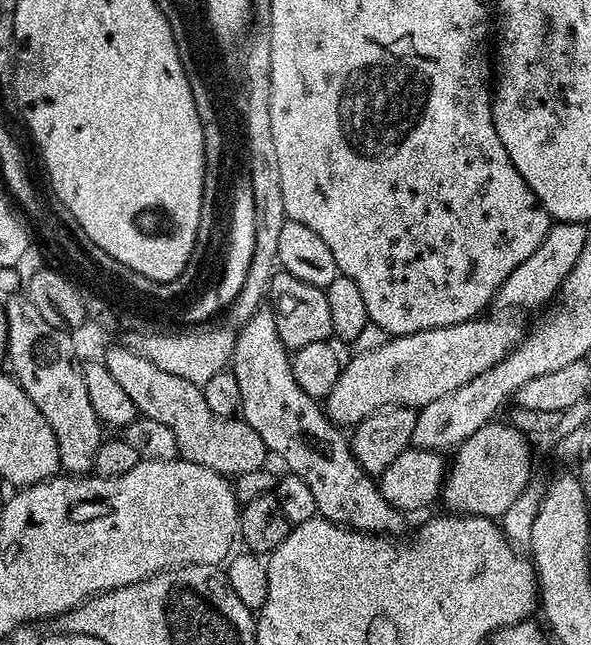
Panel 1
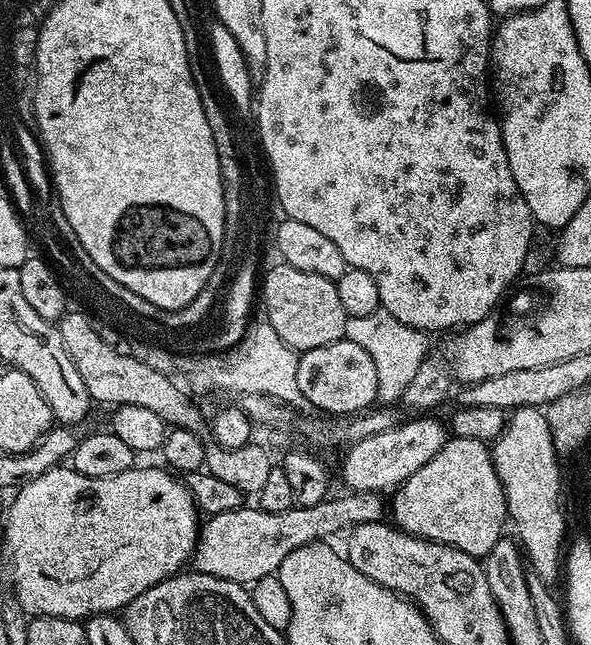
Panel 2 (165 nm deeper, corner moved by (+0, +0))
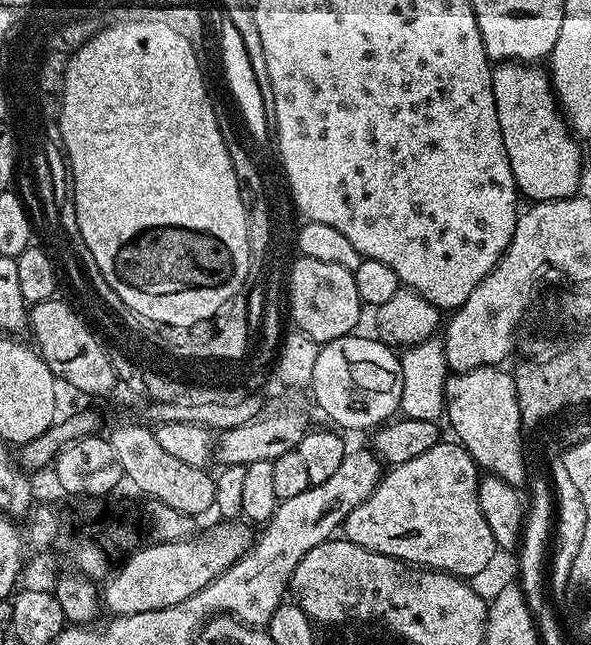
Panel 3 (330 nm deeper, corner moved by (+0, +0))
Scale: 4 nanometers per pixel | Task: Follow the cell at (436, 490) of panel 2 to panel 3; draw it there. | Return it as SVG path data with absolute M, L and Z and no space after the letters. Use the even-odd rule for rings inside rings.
M437 446L426 450L424 456L410 458L408 464L397 464L391 470L385 471L370 498L366 498L366 502L362 502L362 506L358 506L344 520L342 532L346 539L408 566L446 572L450 576L461 578L478 575L480 568L487 566L488 560L498 556L498 549L494 538L488 535L486 522L480 519L474 476L472 480L472 457L459 446L444 447Z

